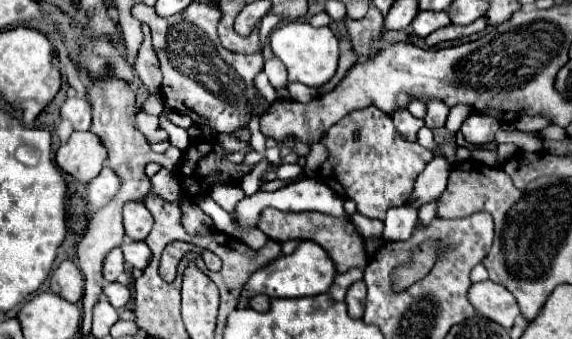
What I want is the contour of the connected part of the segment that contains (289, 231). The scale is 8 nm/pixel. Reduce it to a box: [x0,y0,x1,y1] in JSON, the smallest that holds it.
[259,208,367,272]

